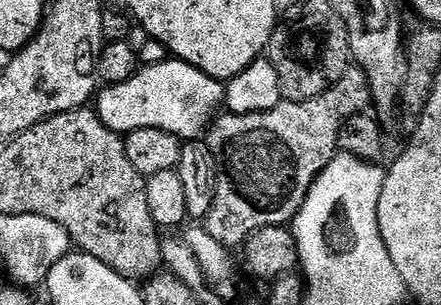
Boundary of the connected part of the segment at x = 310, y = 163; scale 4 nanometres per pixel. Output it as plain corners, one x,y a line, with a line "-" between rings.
350,65
347,71
340,80
333,85
328,92
319,95
317,98
312,98
306,102
286,102
284,100
267,112
251,112
250,114
231,114
228,112
222,113
220,117
212,123
211,129
207,134
207,141
211,152
217,161
217,187
215,188
215,200
211,204
211,212
207,212
207,216
203,220
205,231
211,236
215,236
215,240
219,240
219,244
230,248
240,247
245,239
250,238
259,228
267,228
268,226
289,226
293,218
299,212
299,208
303,204
303,200
307,196
307,192
311,188
311,184
323,172
323,168
327,168
327,164
331,164
331,160
337,157
339,151
337,141
339,140
339,132
341,124
352,118
354,114
364,114
370,109
373,97
369,91
369,81
365,79
365,73
361,71
360,66

